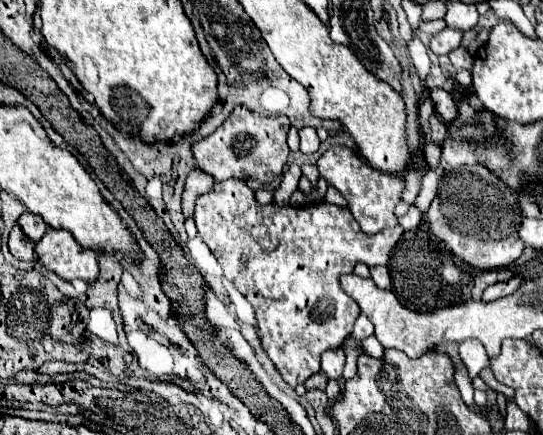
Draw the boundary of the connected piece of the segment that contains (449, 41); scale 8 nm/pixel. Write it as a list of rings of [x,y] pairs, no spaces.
[[[445,27],[441,33],[437,33],[431,39],[431,51],[435,55],[447,55],[449,51],[453,51],[455,47],[461,45],[461,39],[463,39],[461,31],[453,31],[451,27]]]

